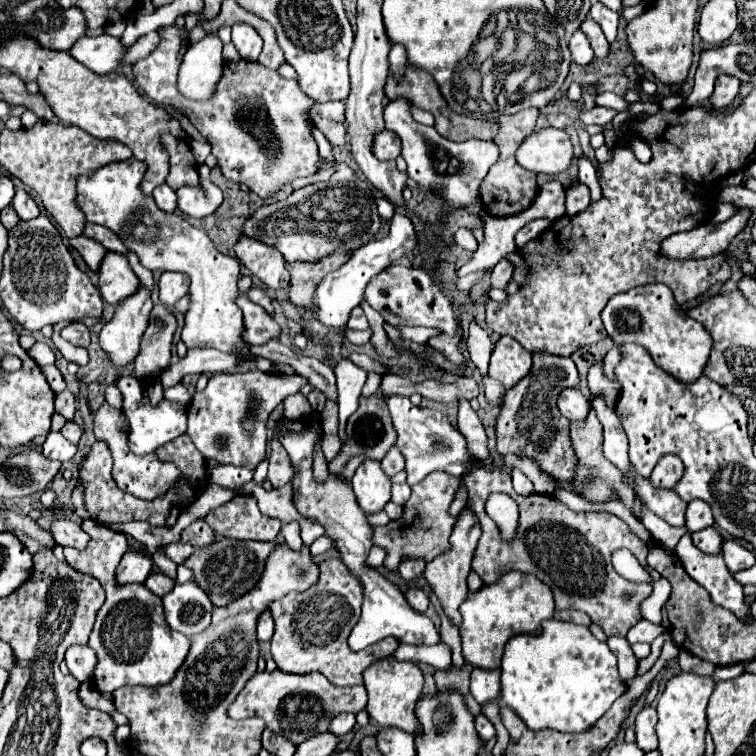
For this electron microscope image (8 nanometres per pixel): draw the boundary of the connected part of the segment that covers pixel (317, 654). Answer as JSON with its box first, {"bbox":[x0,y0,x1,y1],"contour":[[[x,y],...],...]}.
{"bbox":[270,558,398,686],"contour":[[[330,558],[318,564],[318,582],[300,594],[286,594],[270,604],[274,618],[272,658],[282,672],[288,674],[324,674],[334,686],[362,684],[362,672],[378,658],[390,656],[398,648],[398,640],[384,638],[376,646],[368,646],[364,652],[350,652],[346,640],[352,632],[362,606],[362,588],[356,578],[344,568],[340,558]]]}

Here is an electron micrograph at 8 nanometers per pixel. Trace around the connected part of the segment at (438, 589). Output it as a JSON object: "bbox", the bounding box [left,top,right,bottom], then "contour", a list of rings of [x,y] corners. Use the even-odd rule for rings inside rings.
{"bbox":[424,506,480,626],"contour":[[[464,506],[464,510],[460,512],[460,516],[456,518],[456,524],[452,528],[452,534],[450,534],[450,548],[436,556],[434,560],[430,560],[426,564],[426,570],[424,570],[424,576],[430,584],[430,588],[434,590],[434,594],[438,596],[438,600],[442,602],[442,608],[444,612],[452,618],[452,622],[458,626],[460,624],[460,612],[458,612],[458,606],[468,598],[468,584],[466,584],[466,576],[470,572],[470,562],[474,558],[474,550],[478,546],[478,540],[480,540],[480,520],[478,516],[474,514],[472,508]]]}

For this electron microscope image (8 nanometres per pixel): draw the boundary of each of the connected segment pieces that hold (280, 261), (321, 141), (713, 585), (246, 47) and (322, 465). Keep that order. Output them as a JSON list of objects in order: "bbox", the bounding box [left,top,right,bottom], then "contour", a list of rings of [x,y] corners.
[{"bbox":[234,236,290,290],"contour":[[[242,236],[236,242],[234,250],[238,262],[246,266],[266,288],[270,290],[288,288],[290,276],[284,268],[284,258],[278,252],[274,252],[274,248]]]},{"bbox":[312,126,334,162],"contour":[[[316,126],[312,127],[312,136],[318,145],[319,156],[324,158],[324,160],[327,162],[331,162],[334,159],[332,154],[332,147],[329,145],[329,142],[323,133]]]},{"bbox":[676,532,752,624],"contour":[[[686,532],[686,534],[680,538],[680,542],[678,542],[678,546],[676,546],[676,554],[678,554],[678,558],[680,558],[684,570],[690,574],[690,578],[696,580],[702,588],[708,590],[712,604],[732,610],[732,612],[734,612],[742,622],[746,622],[746,624],[750,622],[752,616],[750,616],[750,606],[748,606],[748,602],[746,602],[746,598],[744,598],[744,588],[742,588],[742,584],[732,576],[732,572],[726,568],[722,554],[706,554],[706,552],[702,552],[702,550],[698,550],[698,548],[692,544],[690,532]]]},{"bbox":[232,22,262,62],"contour":[[[238,22],[232,26],[232,42],[236,46],[236,50],[240,52],[240,56],[244,60],[256,62],[260,52],[262,52],[262,38],[260,34],[246,22]]]},{"bbox":[314,444,328,480],"contour":[[[320,444],[316,448],[316,456],[314,456],[314,474],[318,476],[318,480],[324,480],[326,478],[326,472],[328,472],[328,464],[324,460],[324,454],[320,450]]]}]

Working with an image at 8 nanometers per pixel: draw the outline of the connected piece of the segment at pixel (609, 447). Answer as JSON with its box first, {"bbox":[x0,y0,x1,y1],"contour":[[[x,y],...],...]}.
{"bbox":[594,394,628,472],"contour":[[[602,394],[594,398],[594,410],[604,426],[604,456],[624,472],[628,468],[628,444],[622,424],[614,414],[614,408],[604,402]]]}

